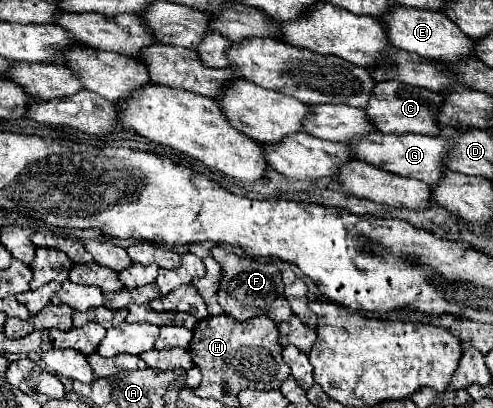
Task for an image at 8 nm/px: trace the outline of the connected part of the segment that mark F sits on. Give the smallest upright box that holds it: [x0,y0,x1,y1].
[211,245,291,323]

